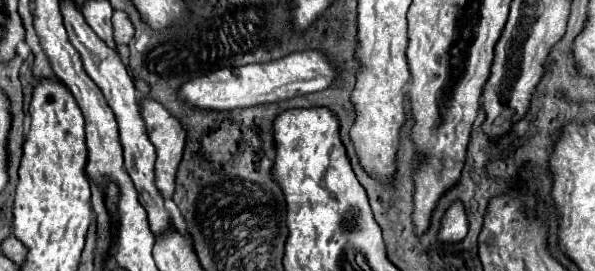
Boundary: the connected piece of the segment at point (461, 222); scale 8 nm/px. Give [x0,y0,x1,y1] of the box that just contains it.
[439,202,467,242]

